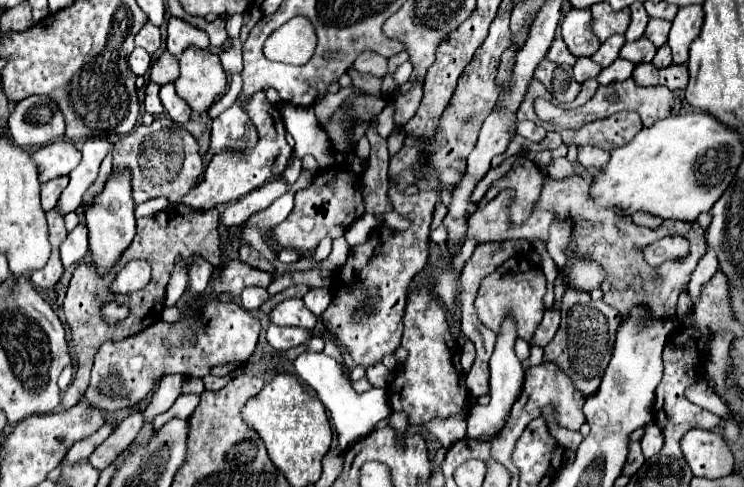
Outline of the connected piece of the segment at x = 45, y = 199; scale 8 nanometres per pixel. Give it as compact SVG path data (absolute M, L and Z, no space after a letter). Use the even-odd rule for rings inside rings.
M68 177L52 179L52 181L42 185L42 209L44 211L50 211L56 205L56 201L58 201L58 197L66 185L68 185Z

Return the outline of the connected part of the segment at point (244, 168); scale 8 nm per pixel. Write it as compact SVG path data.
M258 91L256 95L252 95L248 99L242 99L240 105L244 107L244 111L248 113L248 117L252 119L252 123L258 129L260 139L258 139L256 149L252 149L248 155L244 155L244 153L216 155L210 161L210 165L206 167L200 185L194 187L186 195L186 205L208 205L208 209L212 209L212 207L224 205L228 201L238 201L240 197L248 195L256 187L264 185L266 181L282 175L284 167L290 163L292 147L286 143L286 129L284 129L282 117L280 117L278 109L266 99L264 91Z

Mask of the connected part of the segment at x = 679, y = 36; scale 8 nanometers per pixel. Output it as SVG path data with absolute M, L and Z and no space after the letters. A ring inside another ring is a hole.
M688 5L688 7L678 9L678 13L672 21L670 35L668 35L668 45L672 47L674 63L688 61L688 47L700 33L702 19L704 19L702 5Z

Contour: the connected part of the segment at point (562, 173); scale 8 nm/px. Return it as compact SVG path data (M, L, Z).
M566 157L552 159L551 162L547 165L548 176L553 179L563 179L566 175L582 175L586 169L584 165L580 165L578 161L576 163L570 163Z

